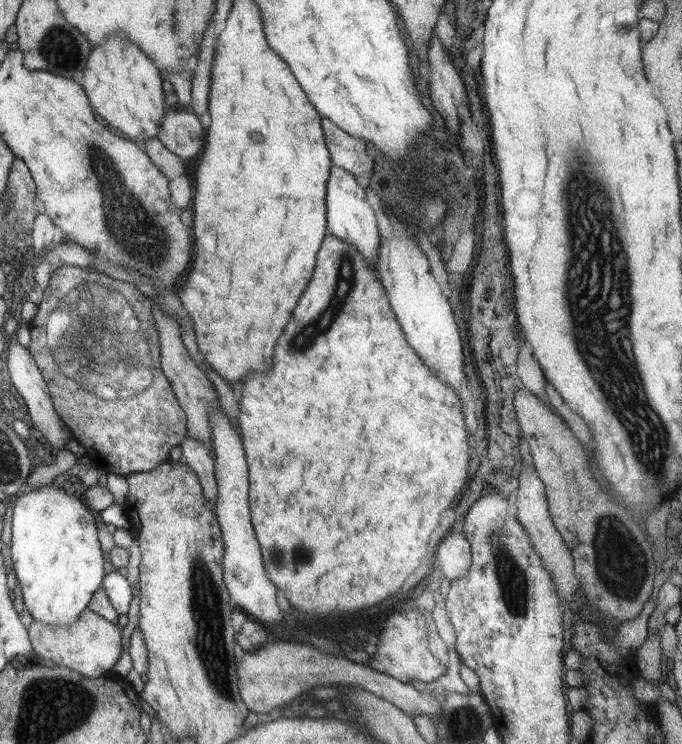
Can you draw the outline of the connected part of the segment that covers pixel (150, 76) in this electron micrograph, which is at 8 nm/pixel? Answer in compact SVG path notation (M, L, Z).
M119 36L107 38L99 48L91 50L87 59L81 86L97 116L107 121L107 126L123 132L136 143L156 138L163 116L168 111L168 102L161 90L163 79L158 68L139 52L137 46Z

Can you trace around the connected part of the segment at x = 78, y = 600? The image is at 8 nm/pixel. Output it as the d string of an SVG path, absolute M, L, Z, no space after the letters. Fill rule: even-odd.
M49 484L27 492L19 498L12 498L10 559L16 576L23 607L33 621L41 624L61 626L71 624L86 609L95 591L100 589L103 580L103 556L97 539L95 519L79 498L67 495L64 487L56 488Z

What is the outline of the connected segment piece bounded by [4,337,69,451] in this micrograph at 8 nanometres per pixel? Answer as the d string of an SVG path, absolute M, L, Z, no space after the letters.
M13 337L8 339L4 374L9 378L7 382L11 383L11 386L13 386L19 396L24 400L31 424L34 426L35 430L41 432L51 448L57 448L58 451L64 449L65 442L67 442L69 436L63 433L63 428L61 427L63 423L54 409L47 385L42 379L39 369L28 353L28 350L18 345Z

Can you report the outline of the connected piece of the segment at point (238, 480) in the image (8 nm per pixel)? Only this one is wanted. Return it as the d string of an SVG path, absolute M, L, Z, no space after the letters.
M208 408L208 421L211 425L212 452L214 456L213 476L217 484L216 522L221 532L224 553L221 562L222 581L228 592L230 603L234 609L242 609L261 620L263 624L277 624L283 614L275 602L275 586L267 582L259 544L255 540L255 532L251 528L248 498L248 468L244 448L238 431L231 428L227 417L218 408Z

